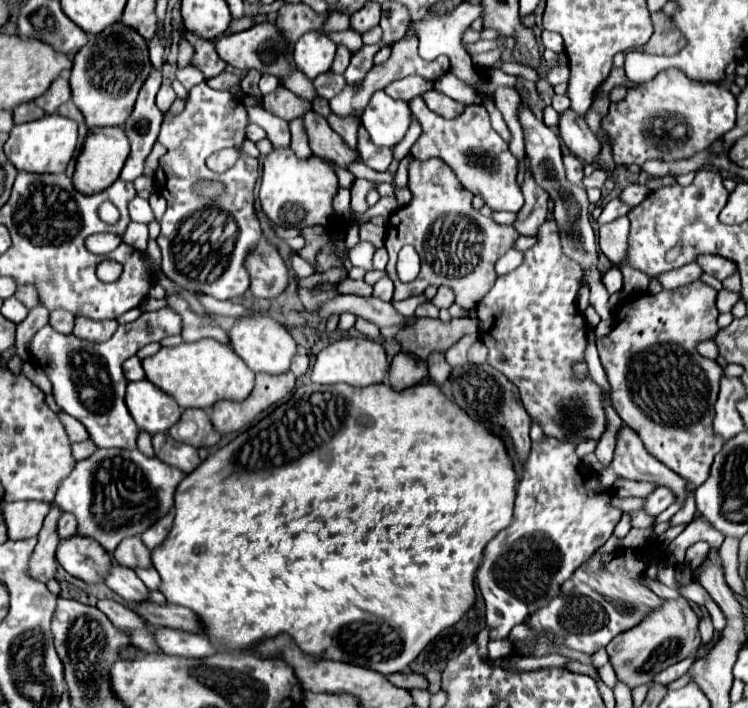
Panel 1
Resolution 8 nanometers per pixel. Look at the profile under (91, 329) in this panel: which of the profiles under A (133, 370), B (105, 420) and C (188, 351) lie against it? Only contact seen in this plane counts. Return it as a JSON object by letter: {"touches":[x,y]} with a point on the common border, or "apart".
{"A":"apart","B":{"touches":[95,342]},"C":"apart"}

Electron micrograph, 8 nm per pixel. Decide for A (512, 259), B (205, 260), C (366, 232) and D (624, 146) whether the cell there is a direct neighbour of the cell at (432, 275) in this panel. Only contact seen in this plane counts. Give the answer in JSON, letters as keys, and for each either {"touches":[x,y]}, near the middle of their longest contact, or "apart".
{"A":{"touches":[500,258]},"B":"apart","C":{"touches":[385,235]},"D":"apart"}

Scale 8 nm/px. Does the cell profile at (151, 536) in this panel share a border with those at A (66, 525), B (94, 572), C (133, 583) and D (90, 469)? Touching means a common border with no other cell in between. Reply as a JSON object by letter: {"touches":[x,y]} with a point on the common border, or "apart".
{"A":"apart","B":"apart","C":"apart","D":{"touches":[157,521]}}

